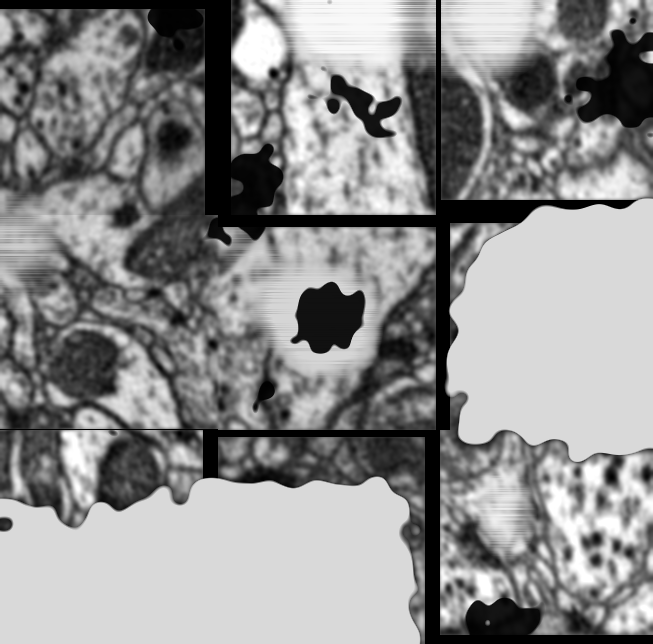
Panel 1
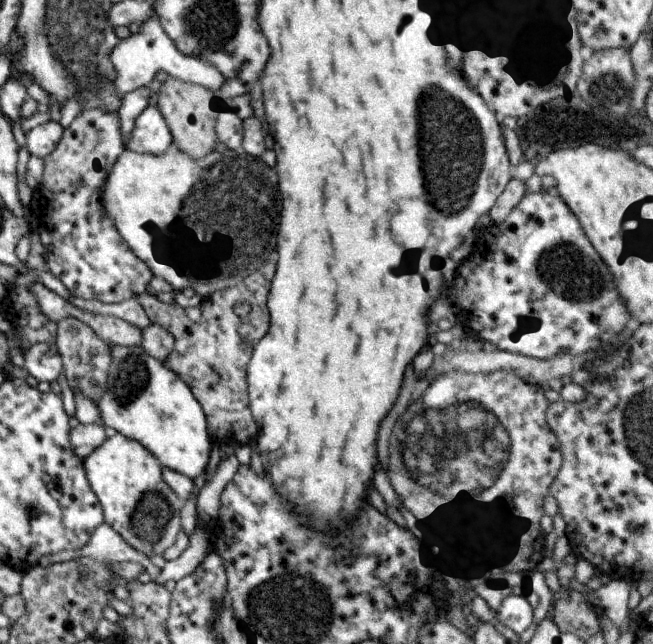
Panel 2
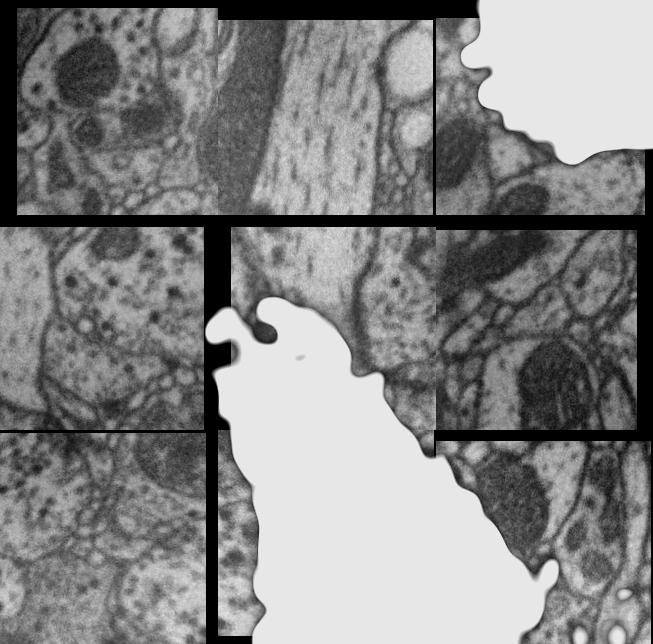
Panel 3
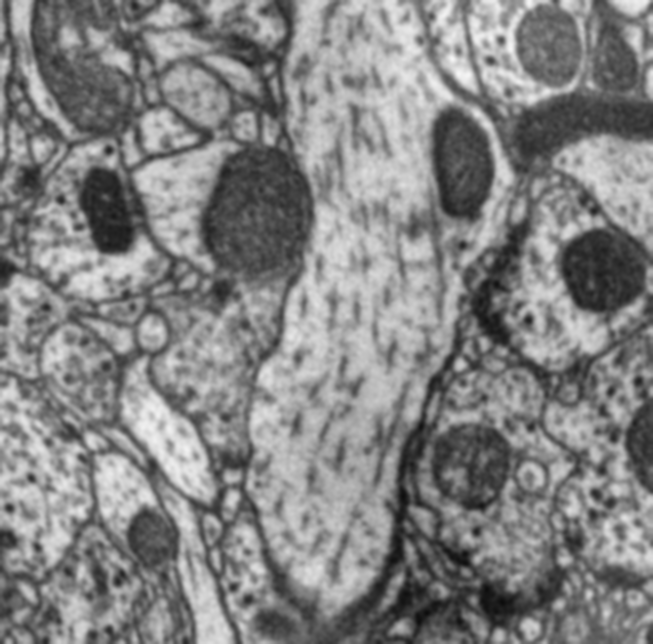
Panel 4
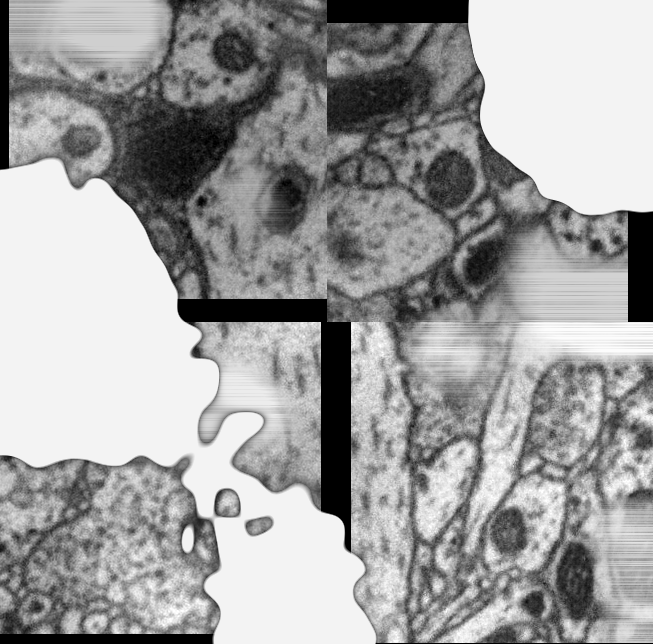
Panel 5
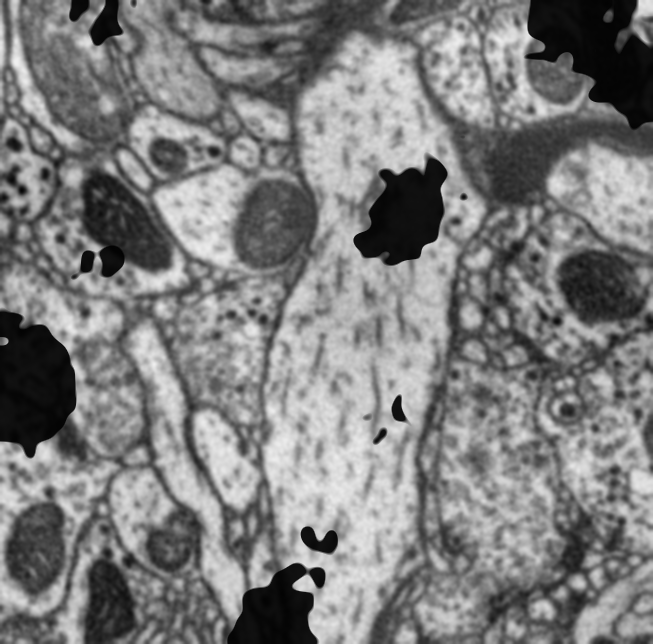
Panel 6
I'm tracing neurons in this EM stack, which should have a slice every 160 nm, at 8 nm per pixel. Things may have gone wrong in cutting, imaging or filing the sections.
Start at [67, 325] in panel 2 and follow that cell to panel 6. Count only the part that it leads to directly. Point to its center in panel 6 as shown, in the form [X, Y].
[107, 408]

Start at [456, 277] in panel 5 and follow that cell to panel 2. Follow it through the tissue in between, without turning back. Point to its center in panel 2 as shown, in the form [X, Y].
[84, 250]

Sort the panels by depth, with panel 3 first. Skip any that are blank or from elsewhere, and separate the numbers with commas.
3, 1, 2, 4, 6, 5

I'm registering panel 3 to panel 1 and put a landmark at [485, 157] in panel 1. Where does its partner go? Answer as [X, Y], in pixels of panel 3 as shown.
[190, 185]

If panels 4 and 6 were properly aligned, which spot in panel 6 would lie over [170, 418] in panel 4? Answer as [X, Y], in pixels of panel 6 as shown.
[182, 399]

